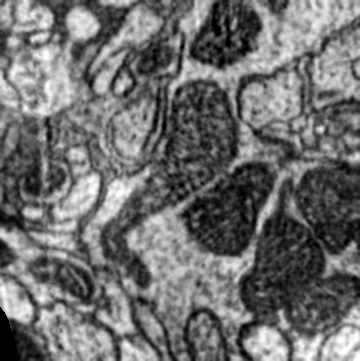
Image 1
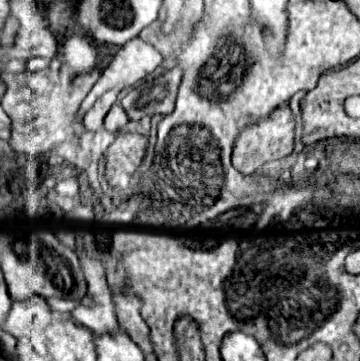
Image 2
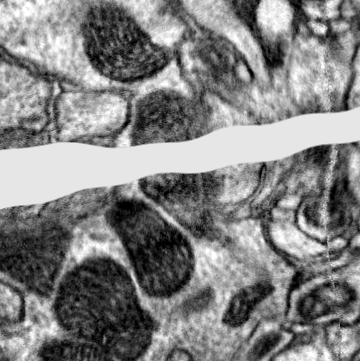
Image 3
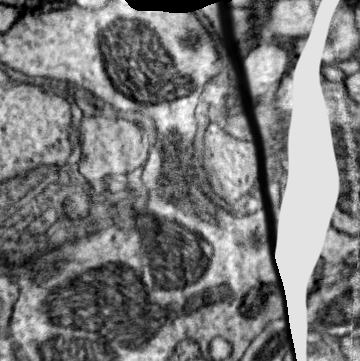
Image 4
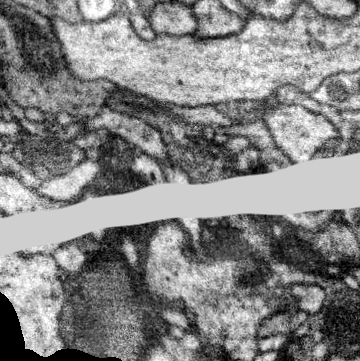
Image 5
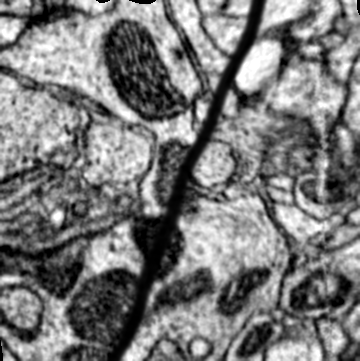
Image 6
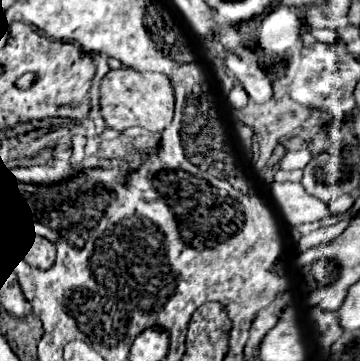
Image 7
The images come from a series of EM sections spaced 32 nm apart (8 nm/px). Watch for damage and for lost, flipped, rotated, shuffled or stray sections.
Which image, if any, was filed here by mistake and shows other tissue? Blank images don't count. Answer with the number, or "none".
5

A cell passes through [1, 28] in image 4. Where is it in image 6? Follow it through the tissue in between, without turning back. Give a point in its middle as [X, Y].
[0, 32]

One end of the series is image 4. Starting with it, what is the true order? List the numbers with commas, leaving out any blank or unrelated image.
4, 6, 3, 7, 1, 2

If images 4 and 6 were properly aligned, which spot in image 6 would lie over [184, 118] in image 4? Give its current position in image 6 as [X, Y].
[184, 132]

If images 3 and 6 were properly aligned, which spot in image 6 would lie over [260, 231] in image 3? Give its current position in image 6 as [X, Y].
[261, 207]

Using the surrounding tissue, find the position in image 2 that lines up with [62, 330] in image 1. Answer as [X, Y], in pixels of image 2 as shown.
[36, 330]

